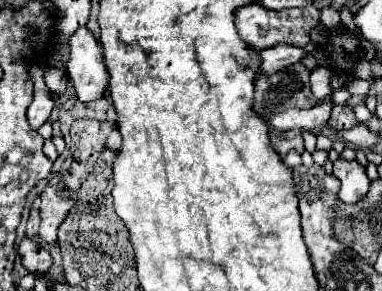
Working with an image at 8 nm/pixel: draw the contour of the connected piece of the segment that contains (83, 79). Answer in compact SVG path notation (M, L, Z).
M79 27L69 39L67 75L75 87L79 101L87 103L105 95L109 75L103 65L101 45L87 27Z

